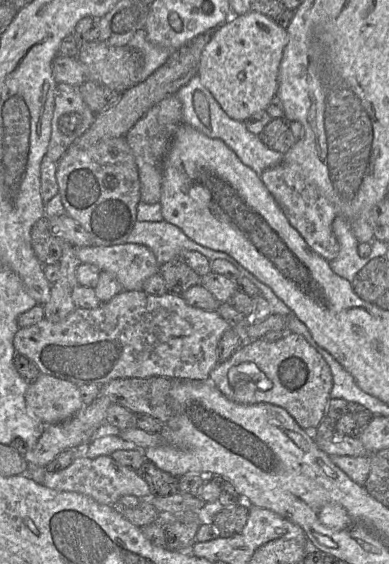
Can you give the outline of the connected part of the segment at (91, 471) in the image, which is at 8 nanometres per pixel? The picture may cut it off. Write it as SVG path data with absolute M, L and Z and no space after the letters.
M77 456L67 468L58 472L46 472L42 485L55 491L81 493L103 505L116 507L119 499L125 495L134 495L141 500L152 496L147 482L136 470L120 465L111 456L96 458Z

